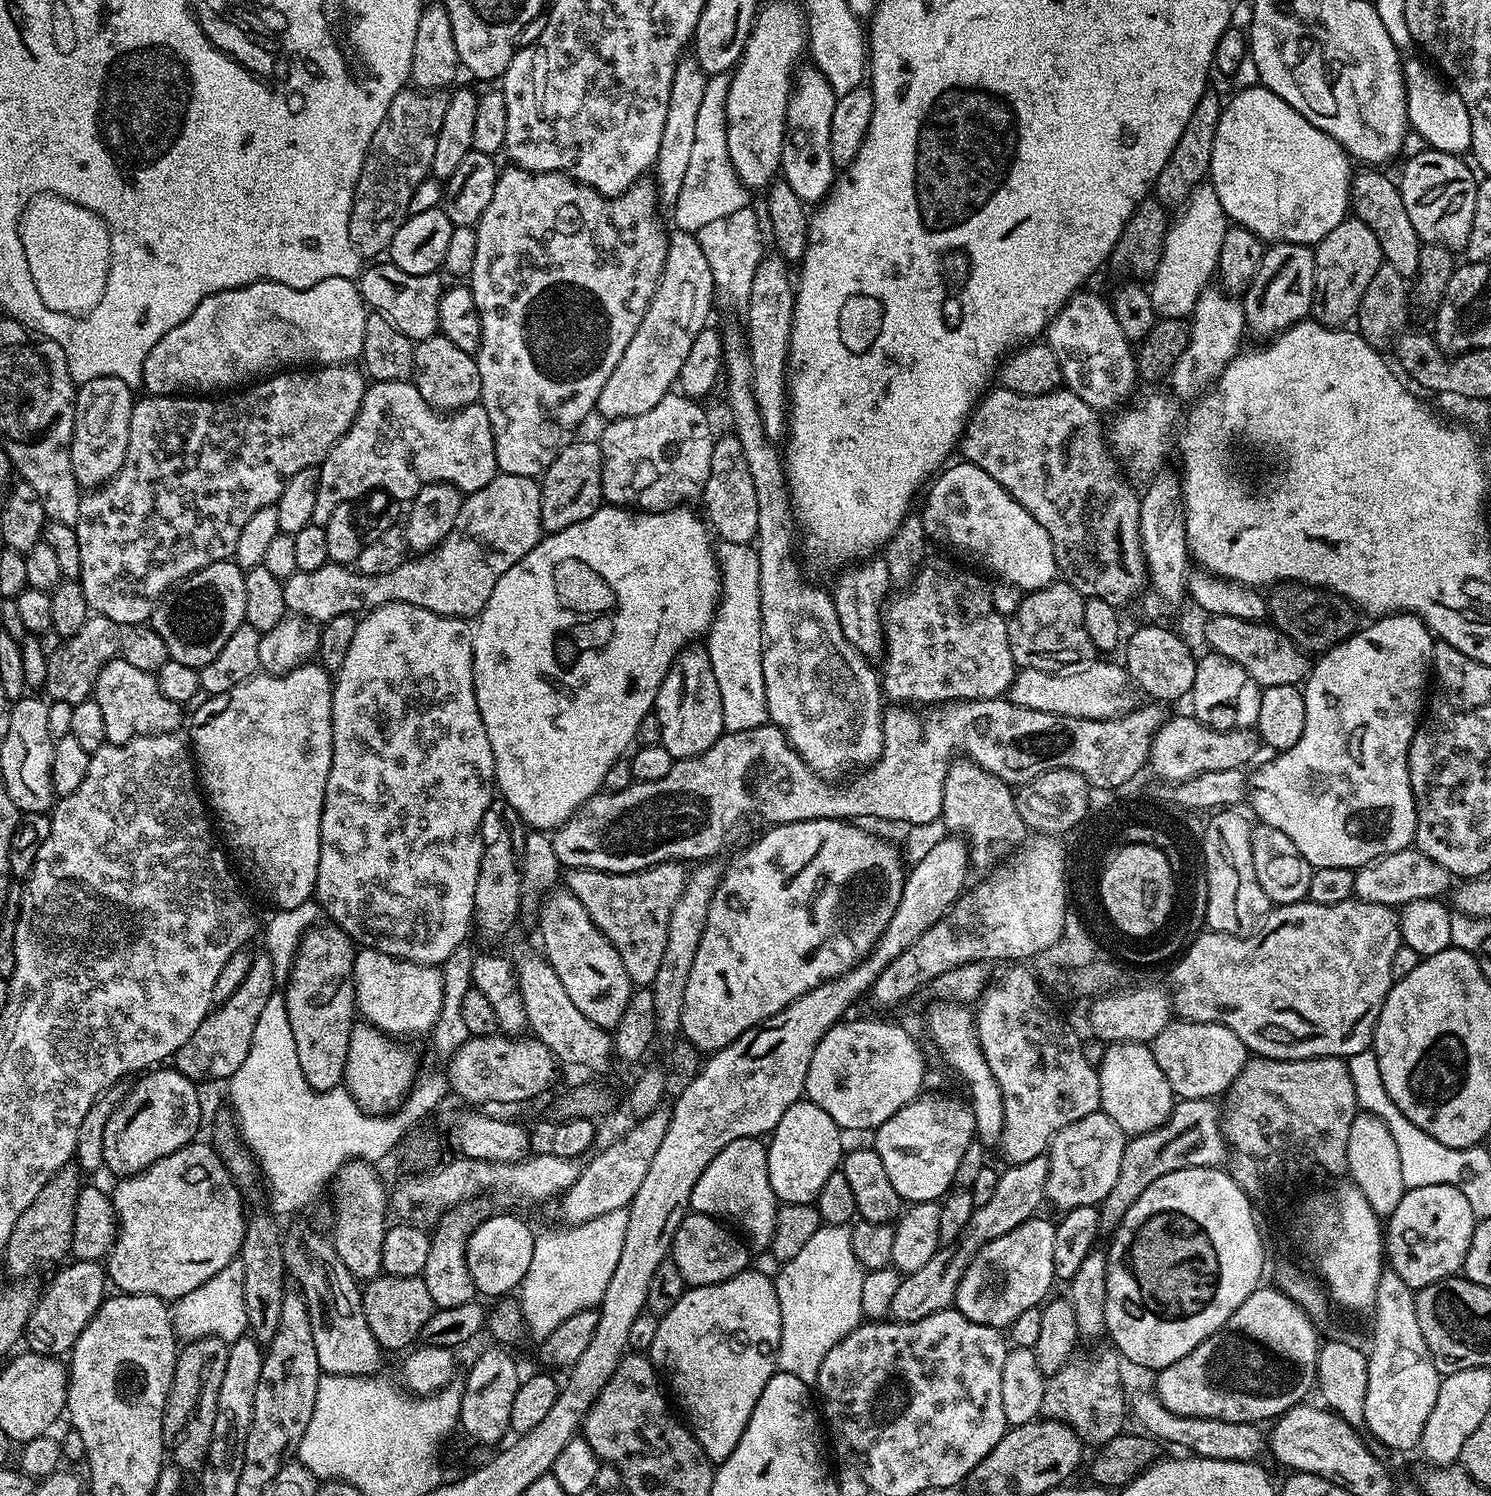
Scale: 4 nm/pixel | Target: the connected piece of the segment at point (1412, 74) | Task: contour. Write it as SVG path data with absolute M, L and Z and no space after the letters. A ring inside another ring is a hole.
M1420 60L1403 61L1404 85L1406 86L1406 110L1411 131L1425 140L1433 152L1445 152L1451 156L1463 157L1471 149L1470 114L1466 102L1443 75L1427 68Z

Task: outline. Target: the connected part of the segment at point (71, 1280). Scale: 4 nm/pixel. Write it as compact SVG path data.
M73 1259L71 1263L60 1266L65 1268L57 1267L52 1281L45 1288L43 1285L39 1293L22 1337L29 1352L57 1358L71 1353L74 1342L78 1342L78 1334L86 1330L90 1318L94 1318L96 1311L104 1304L106 1293L110 1288L105 1265L95 1260Z

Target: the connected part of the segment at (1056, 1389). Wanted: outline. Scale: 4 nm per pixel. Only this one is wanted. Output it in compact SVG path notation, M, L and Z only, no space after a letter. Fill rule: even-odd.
M1107 1347L1088 1352L1085 1356L1077 1355L1044 1382L1043 1415L1070 1426L1088 1446L1104 1445L1123 1433L1126 1428L1124 1416L1126 1420L1130 1412L1130 1400L1119 1374L1121 1355L1115 1347Z

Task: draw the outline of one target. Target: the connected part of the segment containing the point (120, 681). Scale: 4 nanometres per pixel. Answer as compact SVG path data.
M119 658L106 662L96 679L94 699L102 709L106 725L106 741L110 744L125 744L136 736L175 733L180 724L181 705L170 702L158 686L155 675L146 670L137 670L130 662Z

